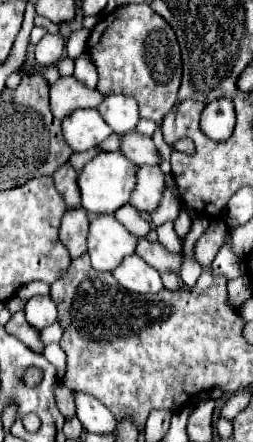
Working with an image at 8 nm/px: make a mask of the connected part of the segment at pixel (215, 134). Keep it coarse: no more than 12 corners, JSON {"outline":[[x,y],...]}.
{"outline":[[227,100],[209,102],[201,130],[211,140],[227,140],[235,110]]}

